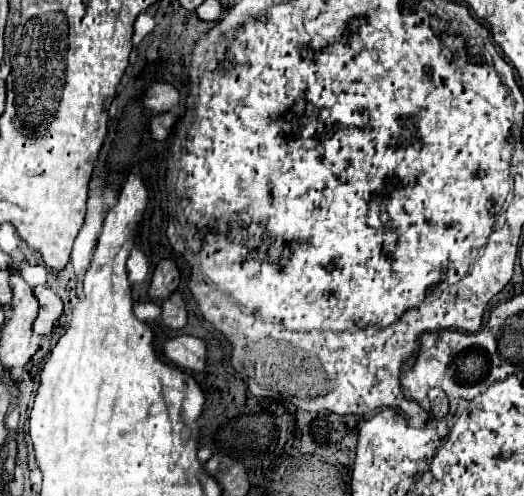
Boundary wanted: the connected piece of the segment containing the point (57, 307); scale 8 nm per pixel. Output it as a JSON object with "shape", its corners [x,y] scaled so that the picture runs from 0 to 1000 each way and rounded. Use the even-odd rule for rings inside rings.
{"shape":[[[71,577],[63,593],[74,605],[74,637],[63,649],[63,669],[86,677],[101,665],[101,653],[113,645],[120,629],[120,609],[113,605],[113,597],[101,597],[97,585],[86,577]]]}

